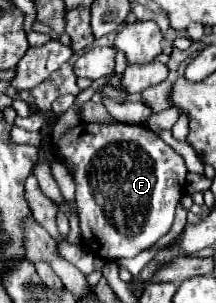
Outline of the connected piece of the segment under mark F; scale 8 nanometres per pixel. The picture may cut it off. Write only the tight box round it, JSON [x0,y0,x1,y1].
[55,122,185,260]

